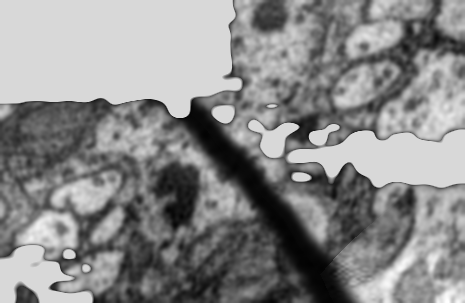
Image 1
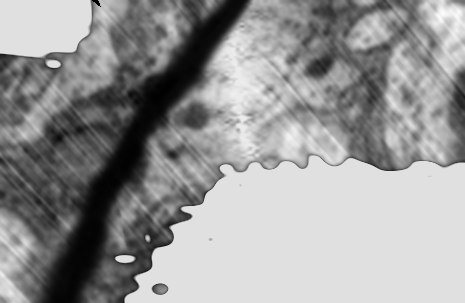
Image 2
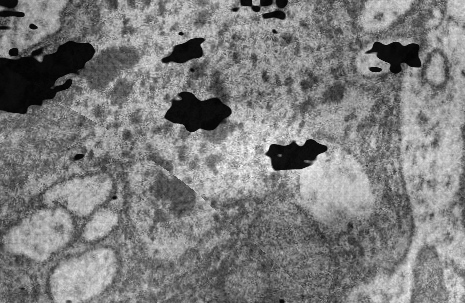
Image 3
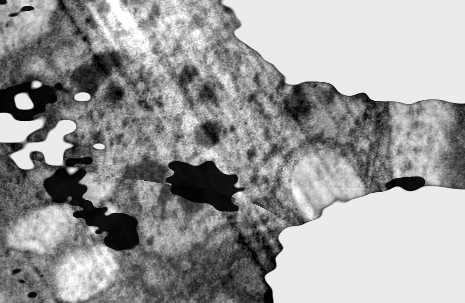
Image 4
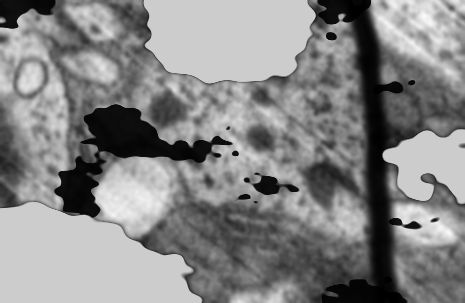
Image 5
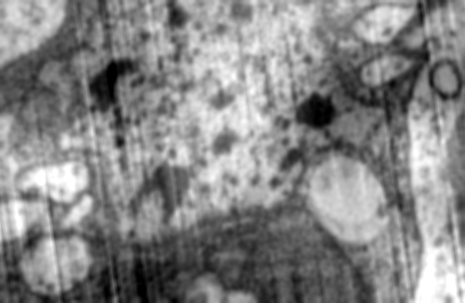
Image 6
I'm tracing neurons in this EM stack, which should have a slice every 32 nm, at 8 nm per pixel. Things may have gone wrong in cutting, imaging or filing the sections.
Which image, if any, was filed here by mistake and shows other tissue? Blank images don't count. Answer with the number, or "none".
none

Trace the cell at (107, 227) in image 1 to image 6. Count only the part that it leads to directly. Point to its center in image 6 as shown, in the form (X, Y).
(74, 213)

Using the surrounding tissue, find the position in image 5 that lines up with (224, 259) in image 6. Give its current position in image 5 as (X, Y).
(265, 256)

